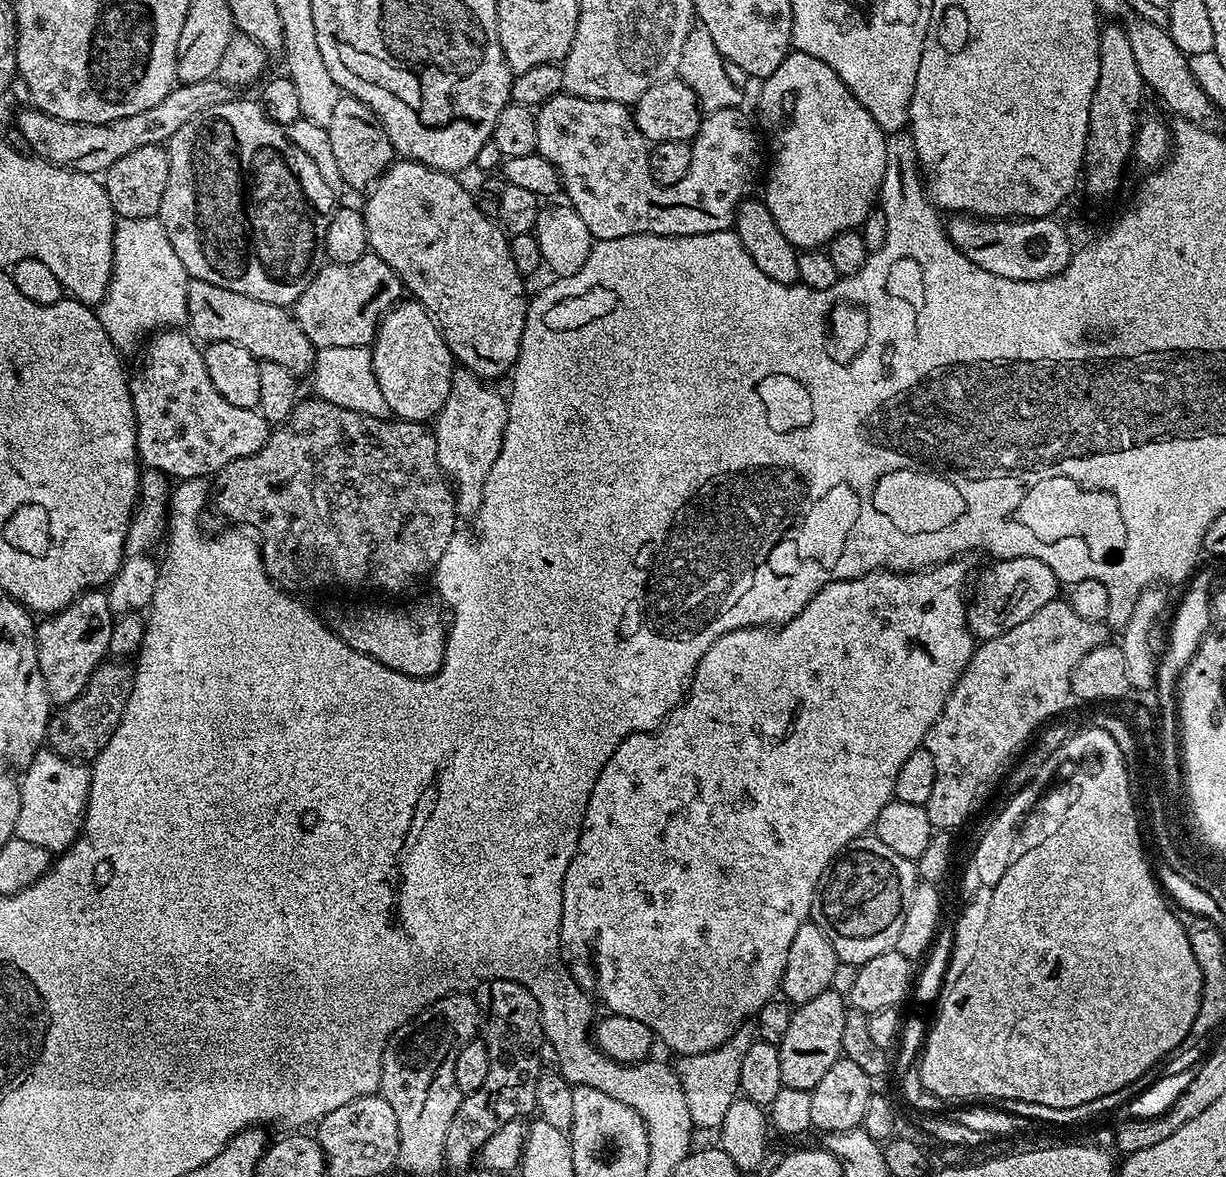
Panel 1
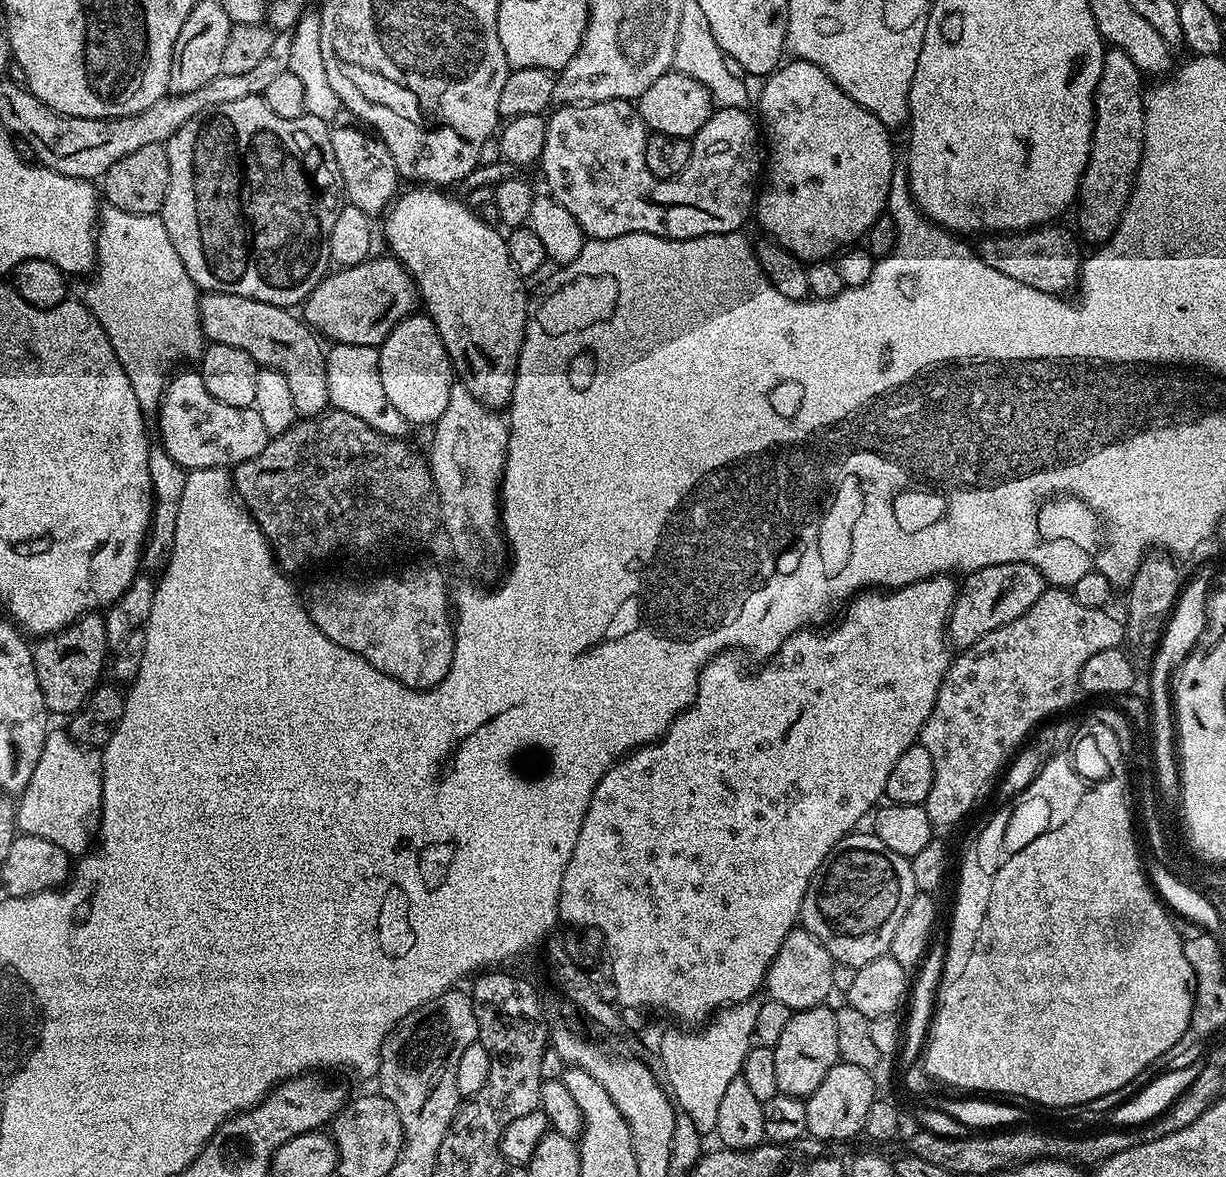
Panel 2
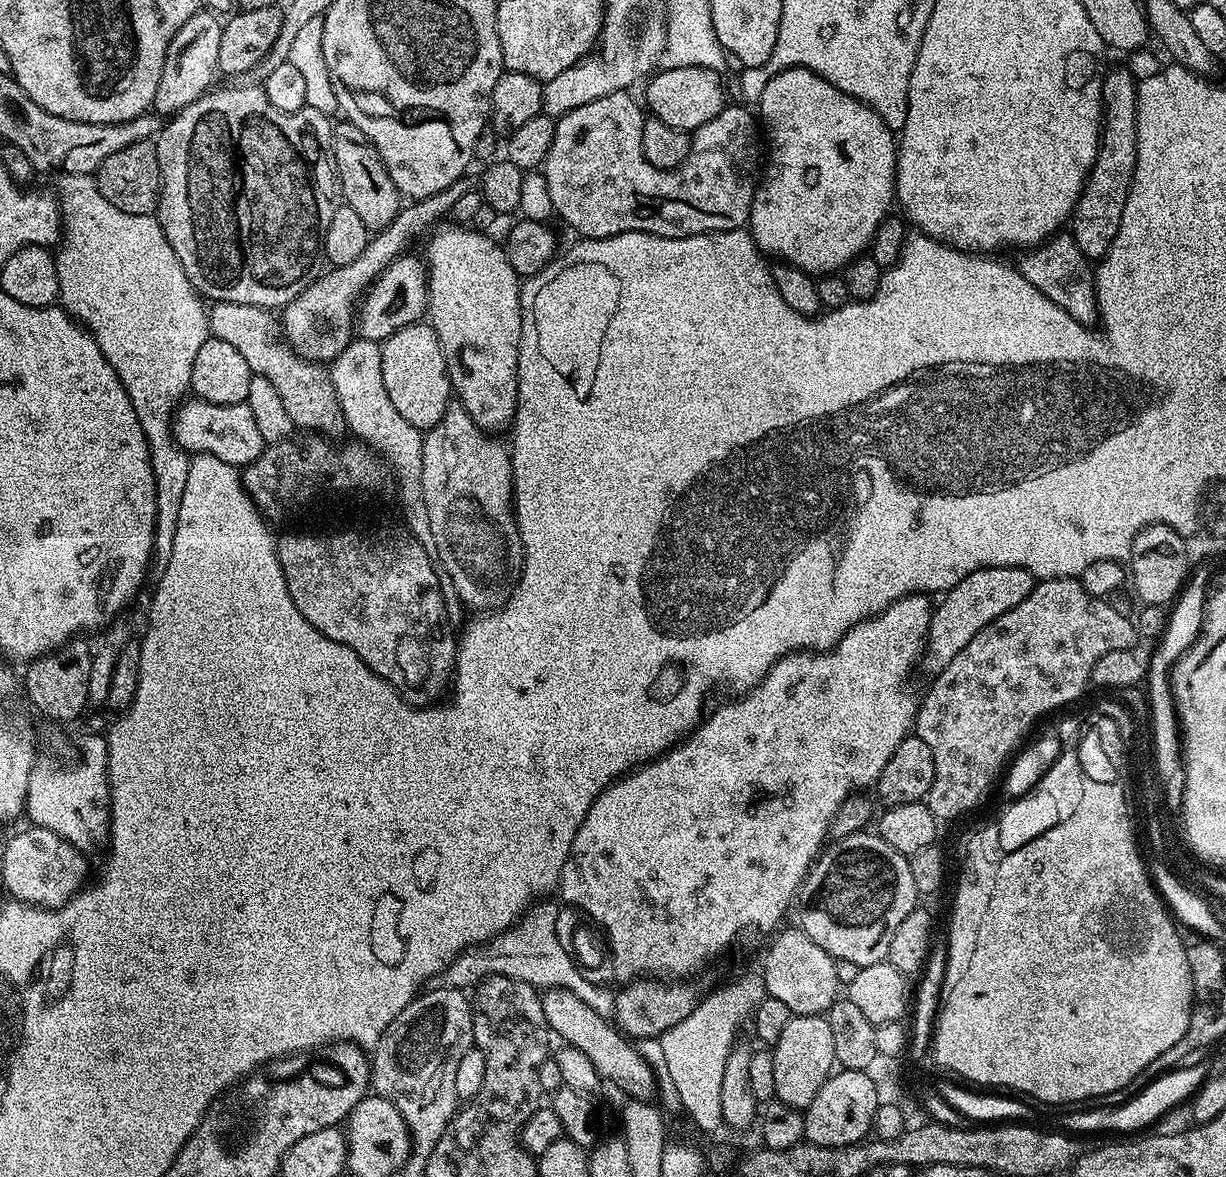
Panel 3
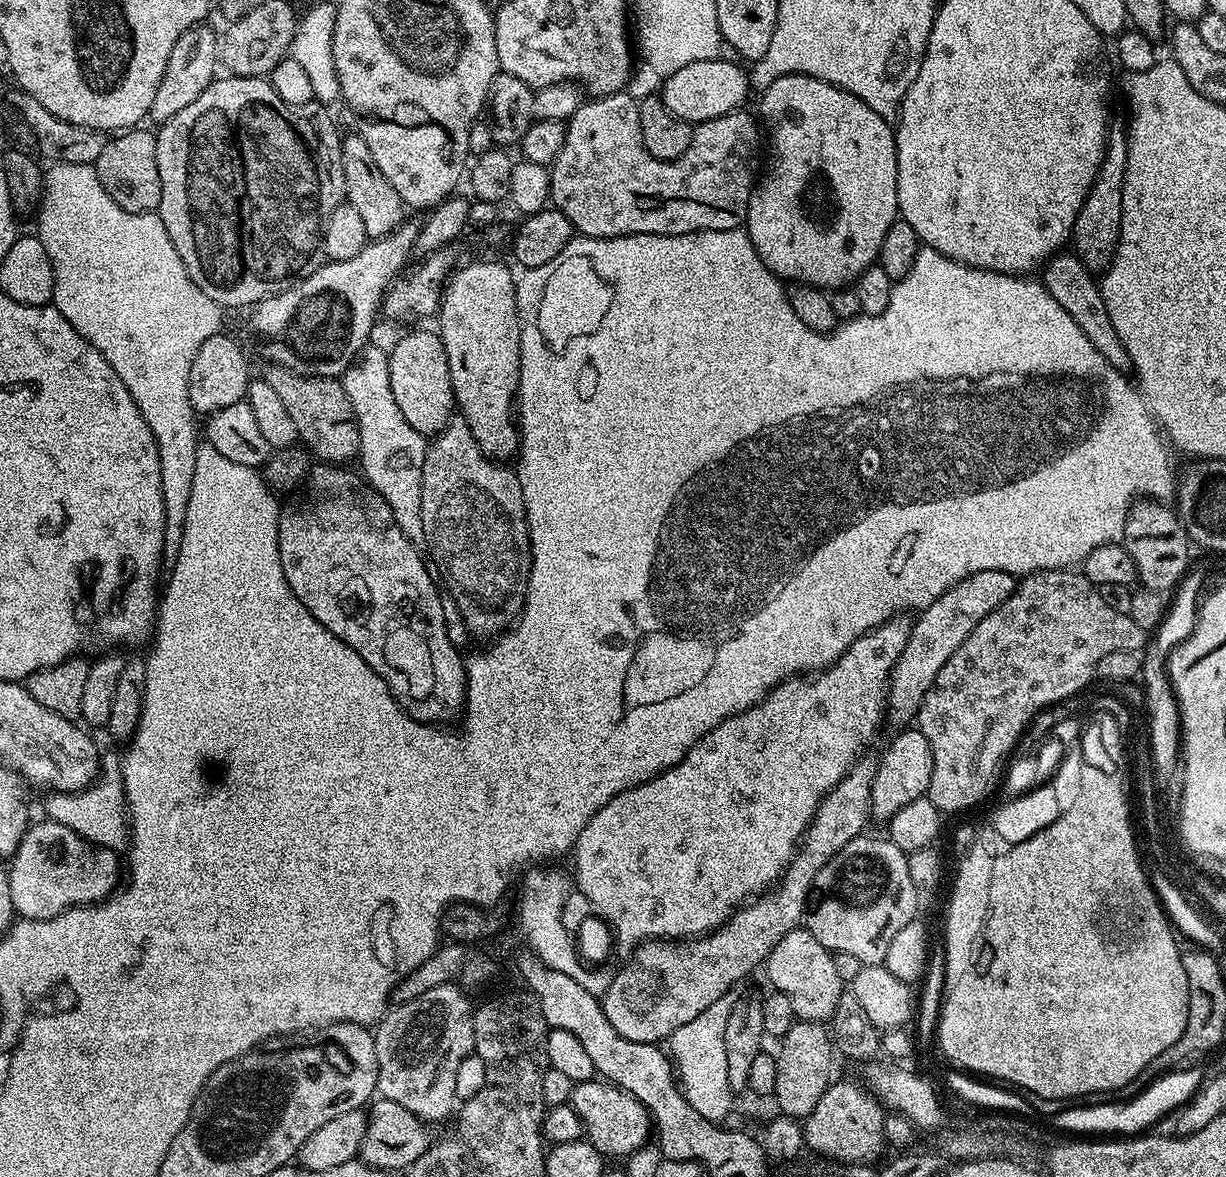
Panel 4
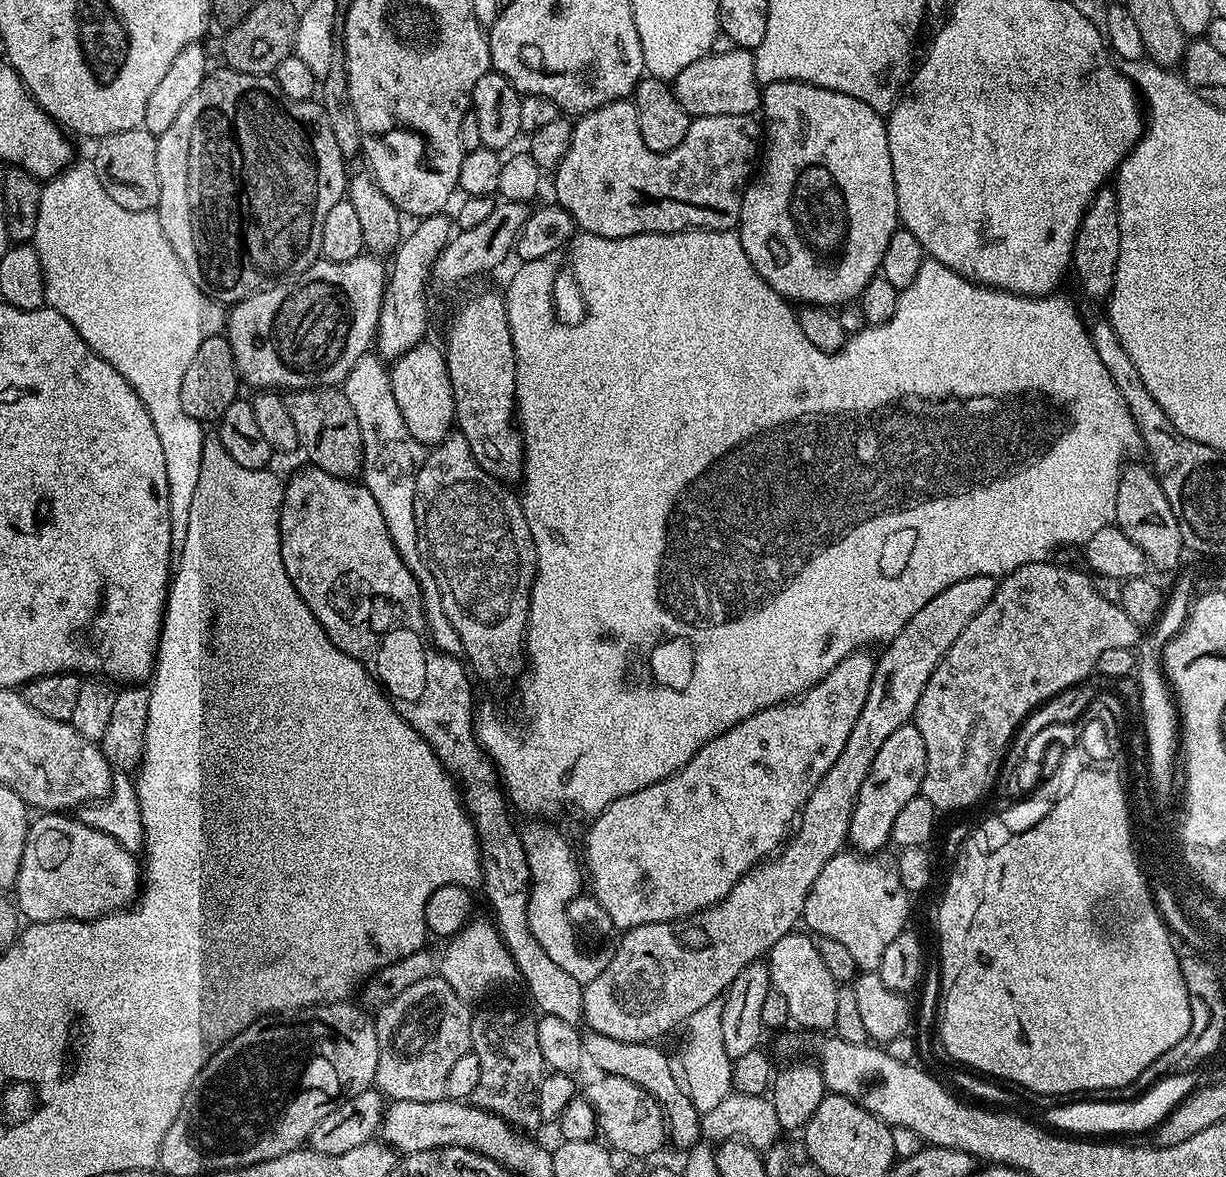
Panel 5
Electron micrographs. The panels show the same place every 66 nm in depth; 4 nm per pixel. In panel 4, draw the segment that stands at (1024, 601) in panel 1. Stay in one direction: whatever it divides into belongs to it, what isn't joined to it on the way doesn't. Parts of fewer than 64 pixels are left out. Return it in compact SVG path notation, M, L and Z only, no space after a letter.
M978 570L978 574L970 574L962 578L962 582L950 586L946 594L939 596L915 617L910 638L898 662L894 662L888 679L886 712L890 720L892 716L893 722L900 724L896 726L907 725L915 717L930 686L934 686L934 678L938 678L938 670L946 666L950 654L954 654L954 650L966 642L970 630L974 630L974 626L978 626L986 614L1002 606L1002 602L1014 594L1017 583L1017 577L1011 576L1006 570Z

